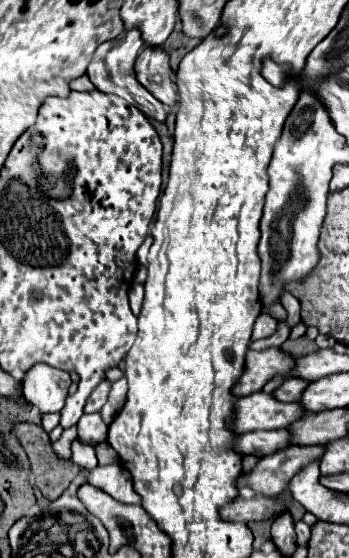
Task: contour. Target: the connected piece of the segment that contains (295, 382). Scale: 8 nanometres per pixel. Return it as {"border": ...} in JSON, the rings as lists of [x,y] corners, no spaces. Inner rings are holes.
{"border":[[[285,378],[283,386],[277,388],[273,396],[279,398],[281,402],[295,402],[295,400],[301,398],[303,390],[305,390],[309,384],[311,384],[311,382],[307,382],[307,380],[303,380],[303,378]]]}

